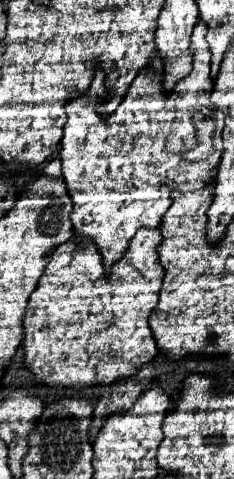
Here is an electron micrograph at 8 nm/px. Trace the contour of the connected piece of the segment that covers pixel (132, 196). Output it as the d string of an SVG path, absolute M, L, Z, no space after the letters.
M196 25L192 33L192 51L194 51L194 69L192 73L182 79L176 85L176 91L166 95L162 91L160 81L152 79L156 73L148 67L144 69L130 85L130 91L118 105L116 113L110 117L98 115L98 105L104 101L104 73L96 69L96 77L90 85L90 91L66 105L66 123L64 123L64 137L62 137L62 149L60 149L60 161L62 161L62 179L66 183L68 195L72 199L74 211L70 215L74 225L74 237L76 241L94 241L96 249L102 255L104 271L110 273L110 267L124 255L124 251L130 245L130 239L140 227L154 229L160 225L164 213L168 207L154 207L156 199L154 193L168 187L168 173L170 171L190 171L190 161L180 159L182 153L188 153L196 147L196 121L200 119L218 119L218 113L208 107L208 93L212 91L210 81L210 51L204 35L204 25Z

